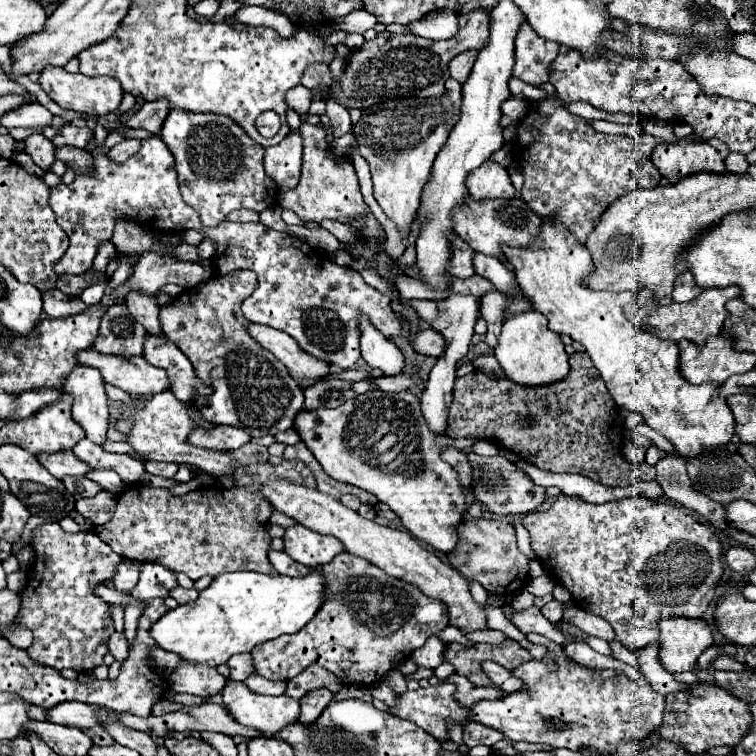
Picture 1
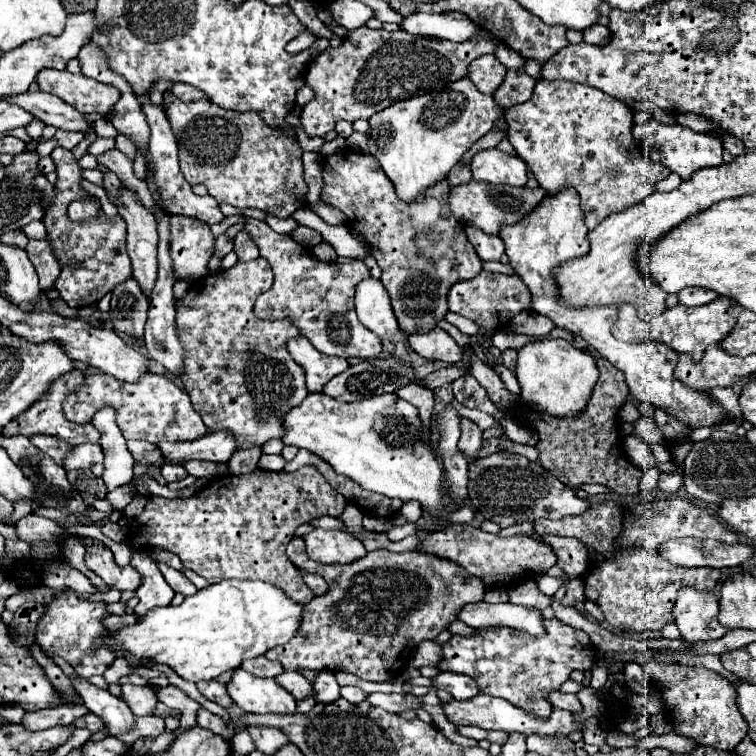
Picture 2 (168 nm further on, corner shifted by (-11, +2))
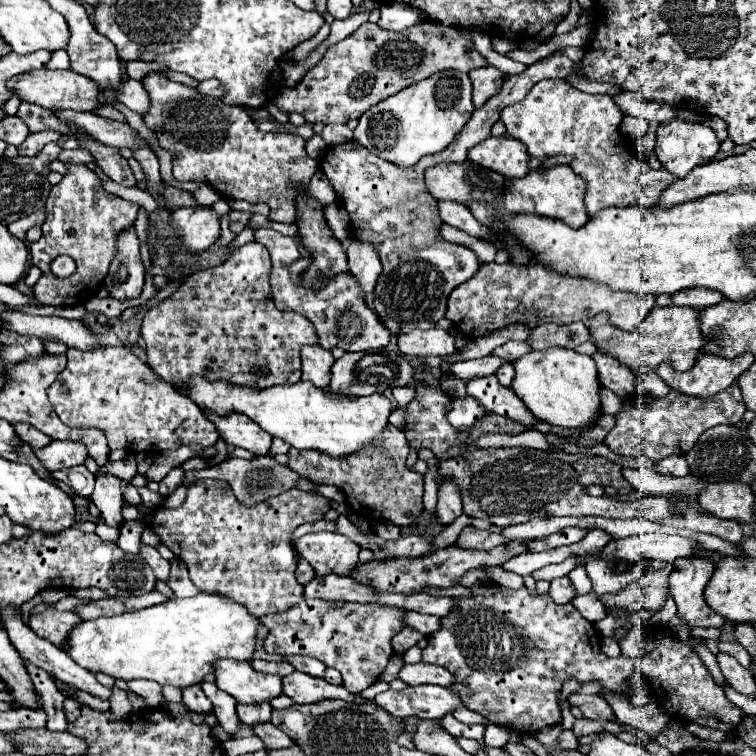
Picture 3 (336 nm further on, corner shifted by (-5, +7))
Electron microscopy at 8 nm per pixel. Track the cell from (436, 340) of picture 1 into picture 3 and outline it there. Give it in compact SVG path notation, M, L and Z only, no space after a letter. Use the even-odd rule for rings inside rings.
M441 328L401 334L401 336L397 336L397 346L403 354L411 354L411 356L419 356L419 358L449 356L455 352L453 336Z

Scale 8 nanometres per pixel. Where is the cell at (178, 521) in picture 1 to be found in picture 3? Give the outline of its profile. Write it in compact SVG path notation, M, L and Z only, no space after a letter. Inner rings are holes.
M199 480L189 486L181 506L155 508L151 528L161 542L185 562L189 578L199 590L235 598L255 616L265 616L285 612L303 600L303 586L295 578L299 556L291 544L291 534L305 522L321 520L329 508L329 498L299 488L247 506L235 498L229 482Z

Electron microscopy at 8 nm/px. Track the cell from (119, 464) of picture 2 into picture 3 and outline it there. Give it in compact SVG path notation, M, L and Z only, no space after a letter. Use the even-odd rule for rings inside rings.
M97 474L91 500L101 510L101 520L107 526L115 526L115 528L121 526L121 522L123 522L123 516L121 516L121 508L123 508L121 478L117 478L113 474Z

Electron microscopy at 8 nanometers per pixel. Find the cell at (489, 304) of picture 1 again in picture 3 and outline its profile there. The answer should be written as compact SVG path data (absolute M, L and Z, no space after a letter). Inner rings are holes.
M505 362L505 364L497 370L497 378L499 378L499 382L505 384L505 386L511 384L513 376L515 376L515 370L513 370L513 364L511 364L511 362Z

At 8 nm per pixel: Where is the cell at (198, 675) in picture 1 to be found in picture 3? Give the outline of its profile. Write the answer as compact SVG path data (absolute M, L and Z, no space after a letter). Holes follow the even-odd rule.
M199 682L201 690L205 692L205 696L213 702L213 712L219 720L219 724L229 732L229 734L235 734L237 730L237 712L235 712L235 700L233 696L229 696L227 692L221 692L215 684L209 684L209 682Z

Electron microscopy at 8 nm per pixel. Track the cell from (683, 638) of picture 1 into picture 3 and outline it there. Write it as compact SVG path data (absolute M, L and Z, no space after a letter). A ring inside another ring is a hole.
M707 558L677 560L669 574L669 592L677 604L677 616L689 628L721 628L723 616L717 616L705 602L703 590L713 576L713 562Z

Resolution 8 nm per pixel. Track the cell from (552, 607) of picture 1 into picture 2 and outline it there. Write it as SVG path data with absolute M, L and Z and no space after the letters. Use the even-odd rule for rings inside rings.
M569 579L567 581L567 591L565 591L561 603L573 607L577 601L583 601L583 597L585 597L583 595L583 579Z

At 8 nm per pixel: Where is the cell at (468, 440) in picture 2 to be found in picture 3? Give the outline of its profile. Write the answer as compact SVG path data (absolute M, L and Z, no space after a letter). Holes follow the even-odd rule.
M467 396L463 400L455 398L451 404L451 410L447 412L447 420L455 428L471 428L479 420L479 414L483 414L483 412L485 410L471 396Z

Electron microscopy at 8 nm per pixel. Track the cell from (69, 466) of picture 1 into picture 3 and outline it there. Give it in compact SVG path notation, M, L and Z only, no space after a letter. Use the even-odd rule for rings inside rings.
M23 422L15 424L15 432L17 432L17 436L21 440L25 440L27 444L31 444L33 448L45 448L51 442L51 438L47 434L43 434L35 426L29 426L29 424L23 424Z

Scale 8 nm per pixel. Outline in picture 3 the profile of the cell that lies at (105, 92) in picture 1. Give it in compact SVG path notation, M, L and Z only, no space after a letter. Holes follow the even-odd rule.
M39 68L25 72L21 76L15 76L9 80L9 88L15 90L15 94L25 100L39 104L43 108L69 108L69 110L95 110L99 106L99 88L93 80L73 72L73 70L49 70L49 68Z

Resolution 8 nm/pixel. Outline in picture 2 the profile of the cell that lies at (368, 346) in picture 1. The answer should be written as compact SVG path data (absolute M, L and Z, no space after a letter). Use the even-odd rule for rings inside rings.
M367 277L363 279L363 283L357 285L355 309L357 309L359 321L383 341L393 339L399 333L397 319L391 311L389 295L379 279Z

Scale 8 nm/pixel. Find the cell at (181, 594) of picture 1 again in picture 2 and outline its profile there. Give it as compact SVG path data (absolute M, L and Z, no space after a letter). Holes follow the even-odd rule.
M159 563L159 571L163 573L165 581L171 585L173 591L177 591L177 593L181 593L181 595L193 595L193 593L197 593L197 587L195 587L181 571L171 569L171 567L165 565L165 563Z

